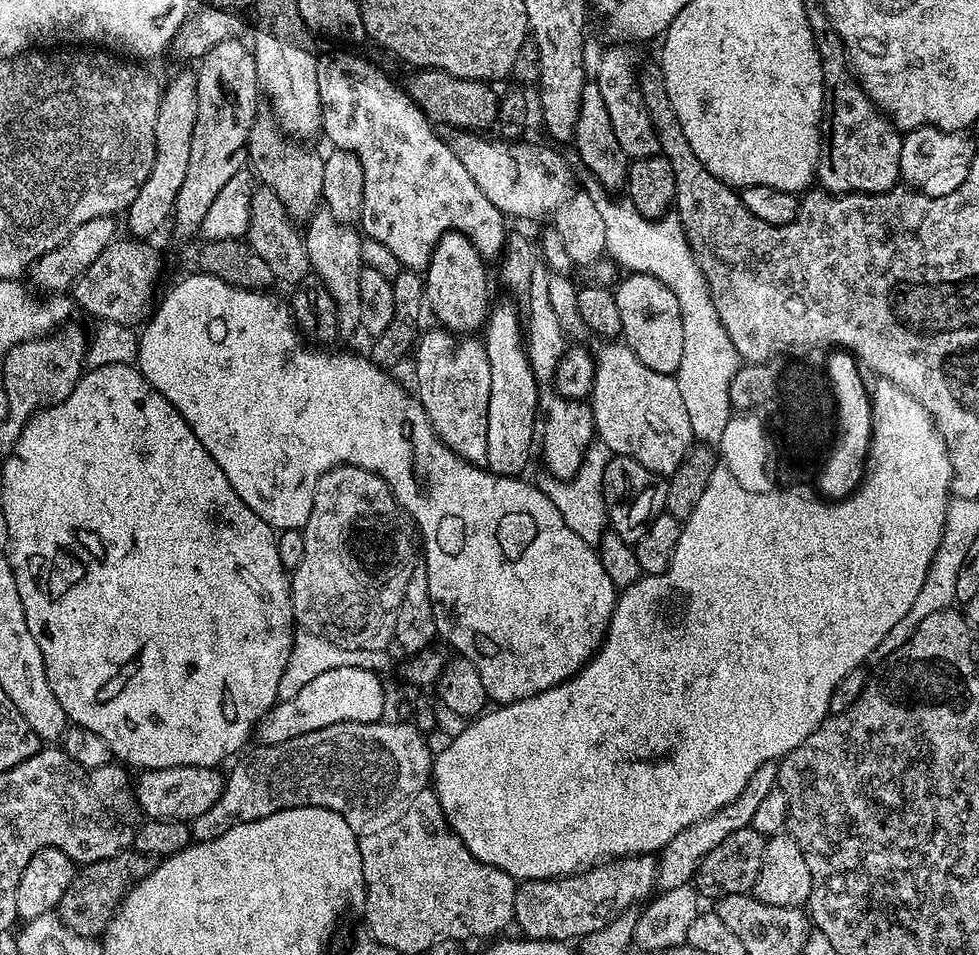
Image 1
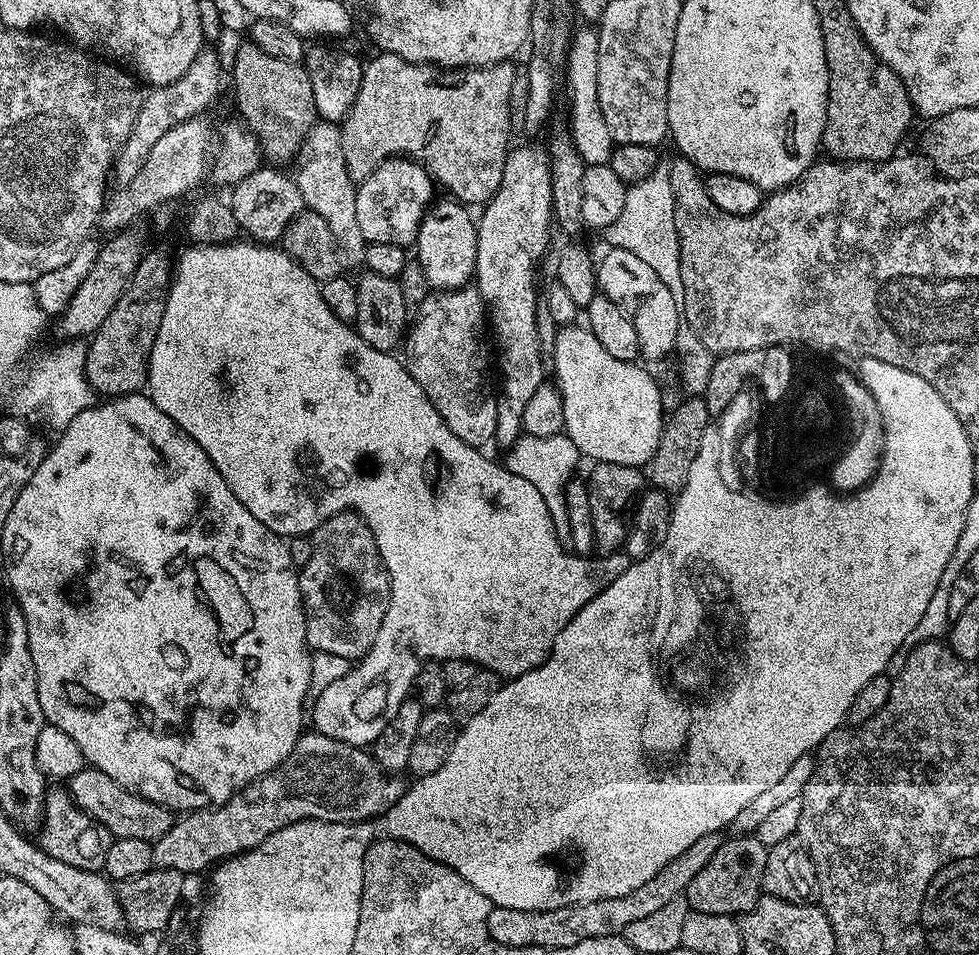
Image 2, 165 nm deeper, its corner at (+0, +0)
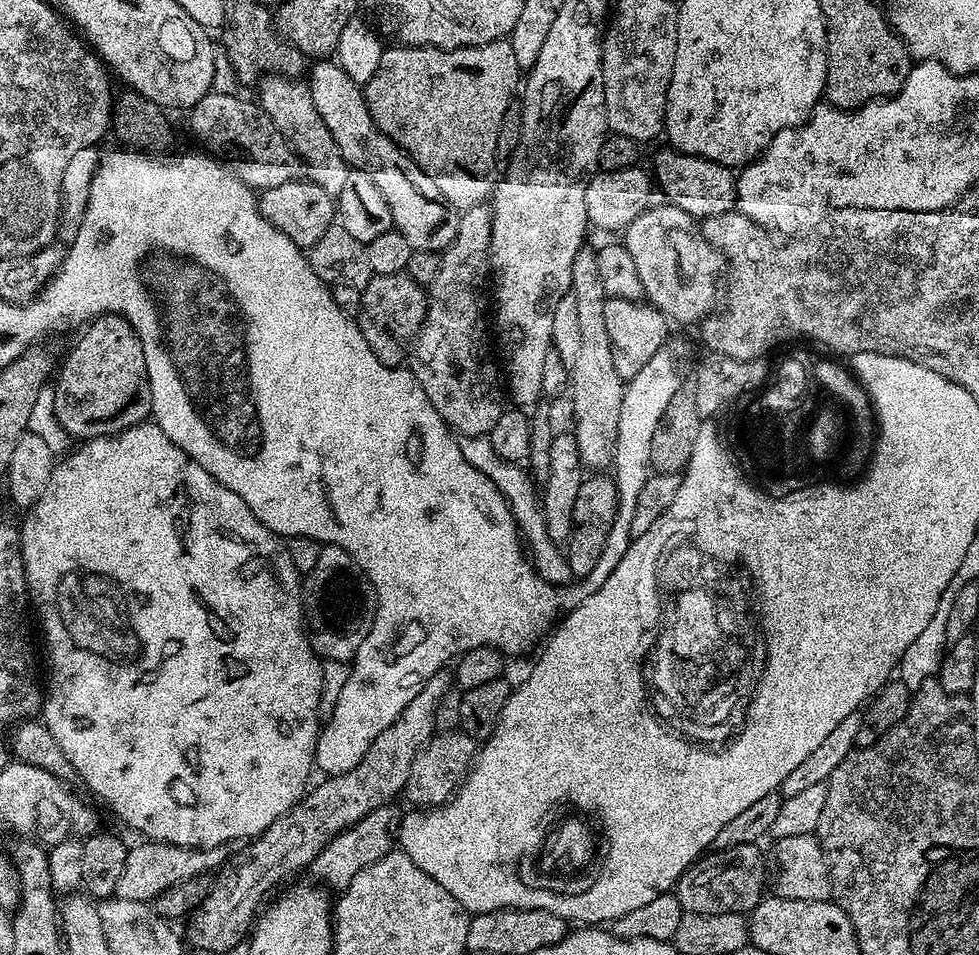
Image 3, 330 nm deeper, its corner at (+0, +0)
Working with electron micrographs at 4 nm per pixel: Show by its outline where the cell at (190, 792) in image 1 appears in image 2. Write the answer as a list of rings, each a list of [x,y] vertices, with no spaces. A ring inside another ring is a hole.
[[[85,766],[78,774],[74,774],[70,781],[70,795],[87,816],[97,820],[99,824],[111,832],[116,838],[142,838],[154,842],[170,830],[174,822],[174,813],[171,808],[162,806],[158,802],[150,802],[142,798],[137,792],[126,790],[110,774],[102,774],[102,770]]]

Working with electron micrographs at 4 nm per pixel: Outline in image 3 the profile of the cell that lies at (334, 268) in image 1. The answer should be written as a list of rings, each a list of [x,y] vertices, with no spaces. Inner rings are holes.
[[[271,74],[259,81],[260,96],[258,103],[266,114],[270,114],[270,122],[278,126],[278,130],[287,138],[288,144],[300,155],[307,179],[312,180],[326,194],[339,197],[350,171],[348,164],[342,158],[326,122],[322,122],[322,114],[318,114],[318,106],[314,106],[312,89],[307,83],[296,78],[273,76]]]

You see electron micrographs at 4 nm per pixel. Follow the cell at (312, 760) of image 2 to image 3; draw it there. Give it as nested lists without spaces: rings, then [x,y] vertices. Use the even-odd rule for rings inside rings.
[[[160,840],[132,844],[128,849],[126,866],[122,870],[122,878],[118,878],[116,896],[121,900],[155,901],[163,892],[170,890],[183,880],[195,876],[202,876],[219,869],[229,859],[230,852],[227,847],[218,848],[183,848],[173,844],[163,844]]]

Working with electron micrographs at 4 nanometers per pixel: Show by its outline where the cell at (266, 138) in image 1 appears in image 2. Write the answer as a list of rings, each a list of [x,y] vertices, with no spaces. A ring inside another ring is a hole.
[[[245,42],[236,52],[232,60],[232,92],[236,95],[236,108],[239,119],[245,128],[260,141],[260,151],[265,161],[276,166],[295,161],[304,138],[312,131],[318,117],[314,106],[314,90],[310,90],[310,74],[306,74],[303,63],[282,62],[282,58],[274,58],[266,54],[259,46]]]

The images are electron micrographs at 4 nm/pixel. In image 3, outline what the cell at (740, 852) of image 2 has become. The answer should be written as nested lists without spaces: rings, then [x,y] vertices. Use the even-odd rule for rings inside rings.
[[[743,844],[742,846],[734,846],[733,848],[721,848],[719,850],[709,851],[700,857],[691,868],[685,870],[676,882],[674,894],[678,898],[678,902],[684,907],[685,912],[693,912],[694,914],[748,914],[752,909],[760,903],[766,892],[766,856],[763,851],[759,852],[756,844]]]

